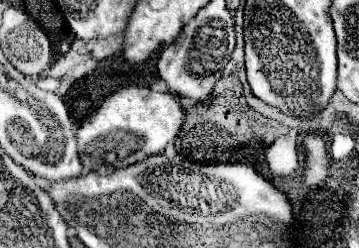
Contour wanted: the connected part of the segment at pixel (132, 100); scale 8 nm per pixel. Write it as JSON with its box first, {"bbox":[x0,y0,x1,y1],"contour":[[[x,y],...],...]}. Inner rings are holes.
{"bbox":[76,86,184,172],"contour":[[[144,86],[120,88],[110,94],[76,132],[82,166],[86,172],[98,172],[102,164],[106,164],[106,170],[132,166],[152,154],[164,152],[164,148],[176,138],[182,124],[184,108],[174,94],[160,94]]]}

